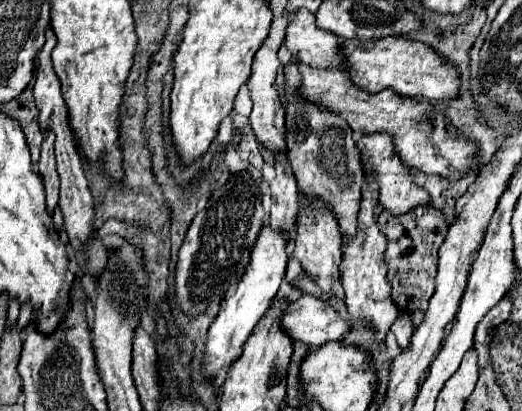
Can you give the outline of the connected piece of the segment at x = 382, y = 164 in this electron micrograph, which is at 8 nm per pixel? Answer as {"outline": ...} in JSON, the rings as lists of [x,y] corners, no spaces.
{"outline":[[[367,134],[357,142],[357,148],[361,148],[363,166],[373,170],[373,176],[381,186],[379,206],[383,210],[389,210],[391,214],[397,216],[397,214],[405,214],[407,210],[411,210],[411,208],[415,208],[419,204],[429,204],[429,200],[431,200],[429,192],[413,182],[407,164],[395,152],[395,144],[393,144],[391,136],[387,136],[387,134]]]}

